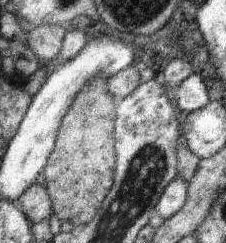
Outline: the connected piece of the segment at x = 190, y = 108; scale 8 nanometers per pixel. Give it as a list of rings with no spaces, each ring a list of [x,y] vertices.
[[[194,72],[187,76],[173,90],[173,93],[176,101],[175,104],[183,113],[191,113],[197,109],[205,108],[210,101],[202,76]]]

